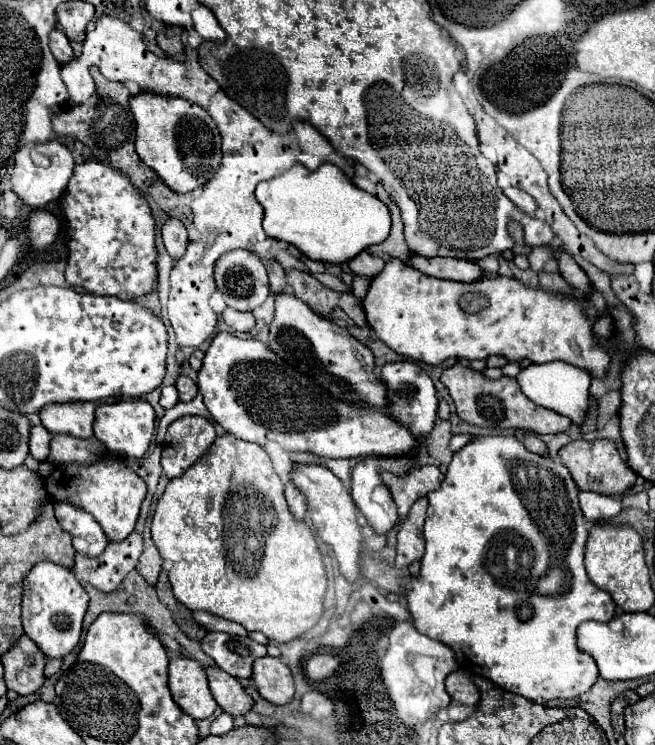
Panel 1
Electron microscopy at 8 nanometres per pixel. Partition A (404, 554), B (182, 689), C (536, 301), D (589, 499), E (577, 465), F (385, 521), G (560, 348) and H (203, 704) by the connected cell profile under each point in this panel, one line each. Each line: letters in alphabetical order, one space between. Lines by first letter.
A
B H
C G
D
E
F

